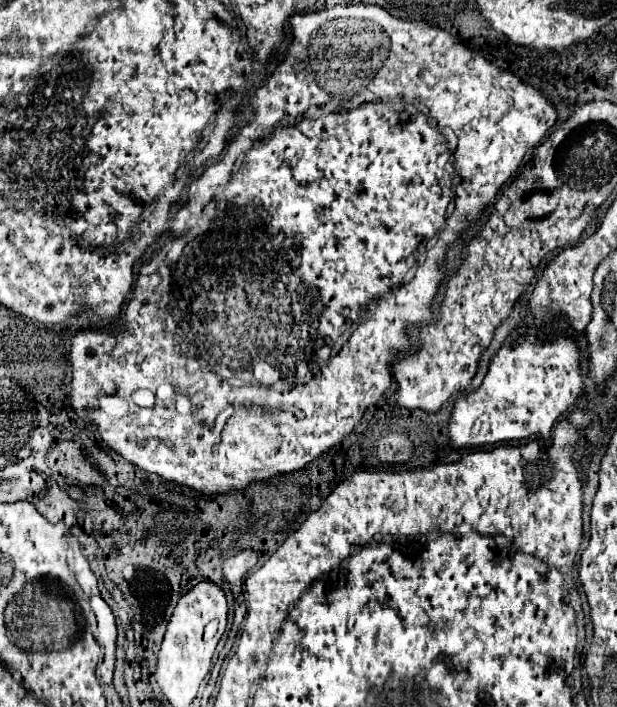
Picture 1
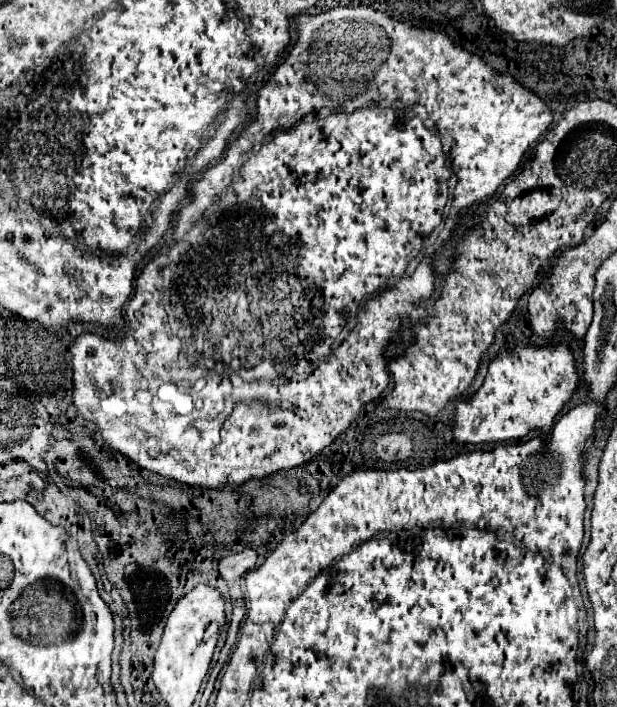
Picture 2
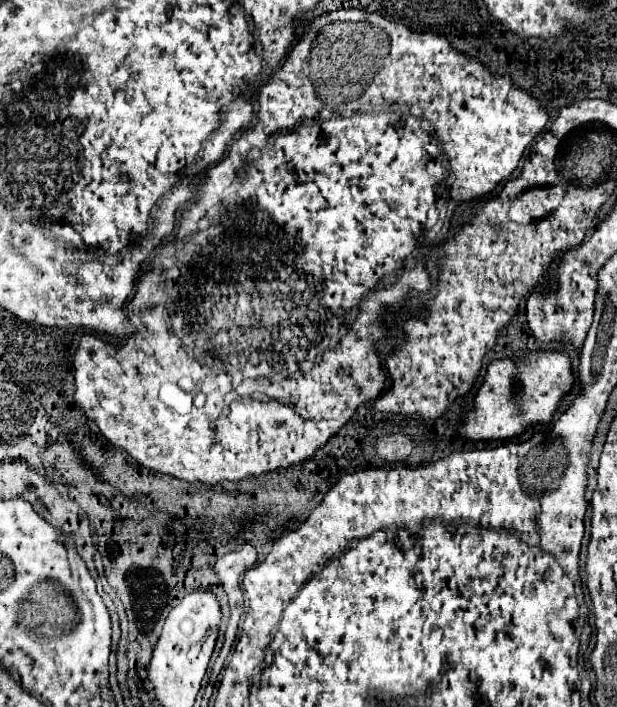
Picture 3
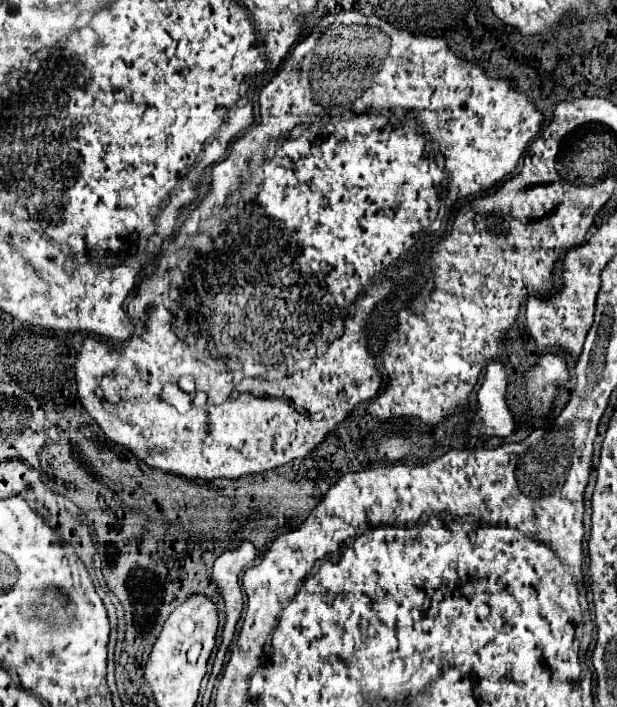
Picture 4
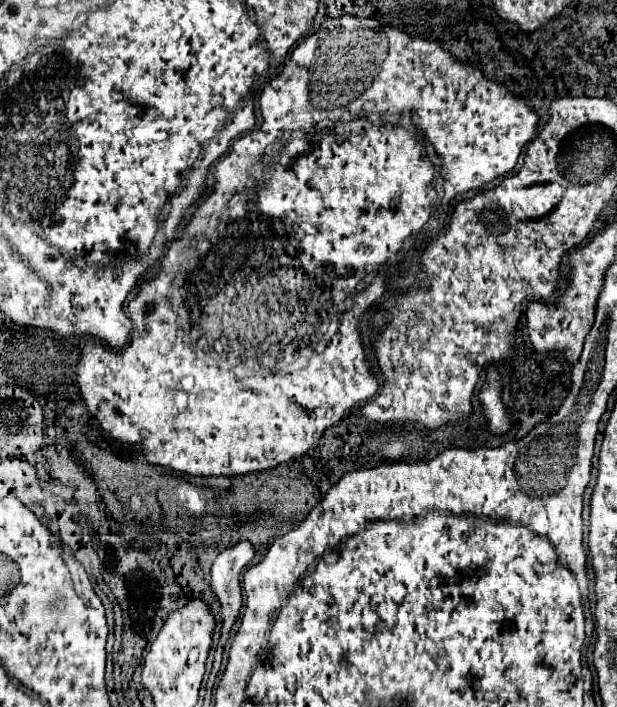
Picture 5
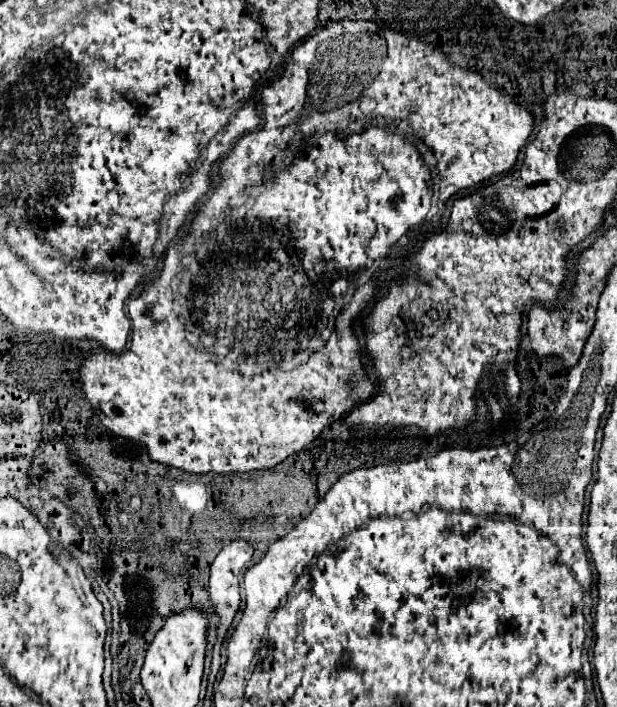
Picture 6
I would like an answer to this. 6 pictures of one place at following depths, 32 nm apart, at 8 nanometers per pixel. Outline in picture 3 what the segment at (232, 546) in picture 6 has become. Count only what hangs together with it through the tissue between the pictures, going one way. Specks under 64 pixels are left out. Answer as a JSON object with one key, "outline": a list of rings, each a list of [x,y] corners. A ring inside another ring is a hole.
{"outline":[[[246,544],[240,552],[230,552],[230,554],[224,554],[222,558],[218,558],[214,570],[218,574],[218,578],[222,580],[224,588],[226,588],[226,594],[228,594],[228,602],[230,602],[230,624],[228,624],[228,630],[226,630],[226,640],[224,640],[224,646],[222,646],[222,652],[216,660],[216,666],[212,670],[212,680],[218,676],[218,672],[222,670],[220,662],[224,662],[224,658],[228,656],[230,652],[230,646],[236,638],[236,626],[238,626],[238,620],[242,618],[244,614],[244,600],[242,600],[242,590],[240,590],[240,580],[242,580],[242,574],[252,568],[256,564],[256,550]]]}

